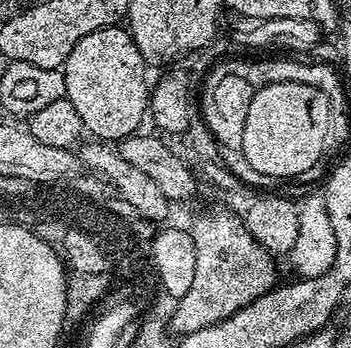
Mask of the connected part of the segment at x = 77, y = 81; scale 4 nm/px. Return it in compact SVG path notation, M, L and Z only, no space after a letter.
M106 26L97 32L89 32L81 40L77 40L77 48L69 52L69 56L63 61L63 75L65 76L65 92L67 99L77 108L77 116L81 116L84 131L88 135L99 140L122 140L136 133L139 126L145 122L145 115L149 110L149 78L147 82L147 71L149 66L137 44L131 38L126 29L119 26Z

